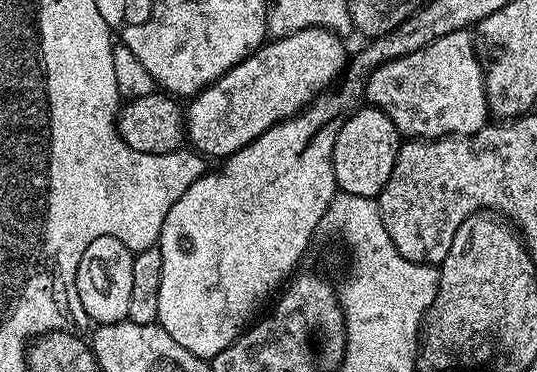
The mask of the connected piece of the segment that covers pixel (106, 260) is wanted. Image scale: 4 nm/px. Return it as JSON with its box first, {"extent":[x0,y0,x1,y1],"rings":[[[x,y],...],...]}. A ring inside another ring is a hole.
{"extent":[77,237,134,324],"rings":[[[98,237],[96,241],[91,241],[83,253],[83,261],[79,261],[79,273],[77,274],[77,292],[81,308],[85,310],[86,316],[90,320],[94,319],[94,324],[119,323],[128,320],[127,305],[131,302],[131,265],[133,264],[134,252],[123,245],[115,237]]]}

